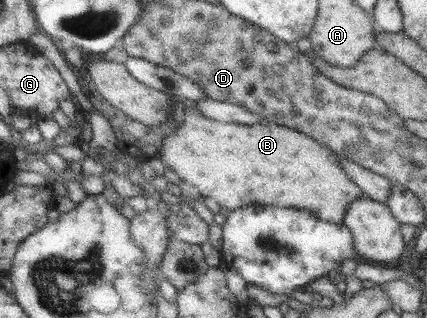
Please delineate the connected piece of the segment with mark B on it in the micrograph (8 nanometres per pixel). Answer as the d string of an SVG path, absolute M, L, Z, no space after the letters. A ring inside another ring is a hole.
M185 107L182 124L167 135L162 147L157 149L157 154L160 155L161 163L174 170L181 181L199 189L197 192L202 197L211 197L221 209L228 211L245 207L249 203L289 205L297 209L307 209L321 221L342 223L347 205L363 194L361 188L343 172L336 152L305 136L299 130L277 125L273 121L235 125L207 119L197 109Z

